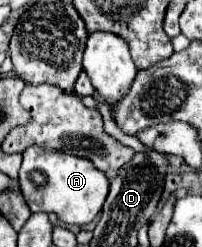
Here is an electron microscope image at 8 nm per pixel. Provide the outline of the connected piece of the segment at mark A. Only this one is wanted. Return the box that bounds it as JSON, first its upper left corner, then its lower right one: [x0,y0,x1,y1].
[18,146,108,226]

